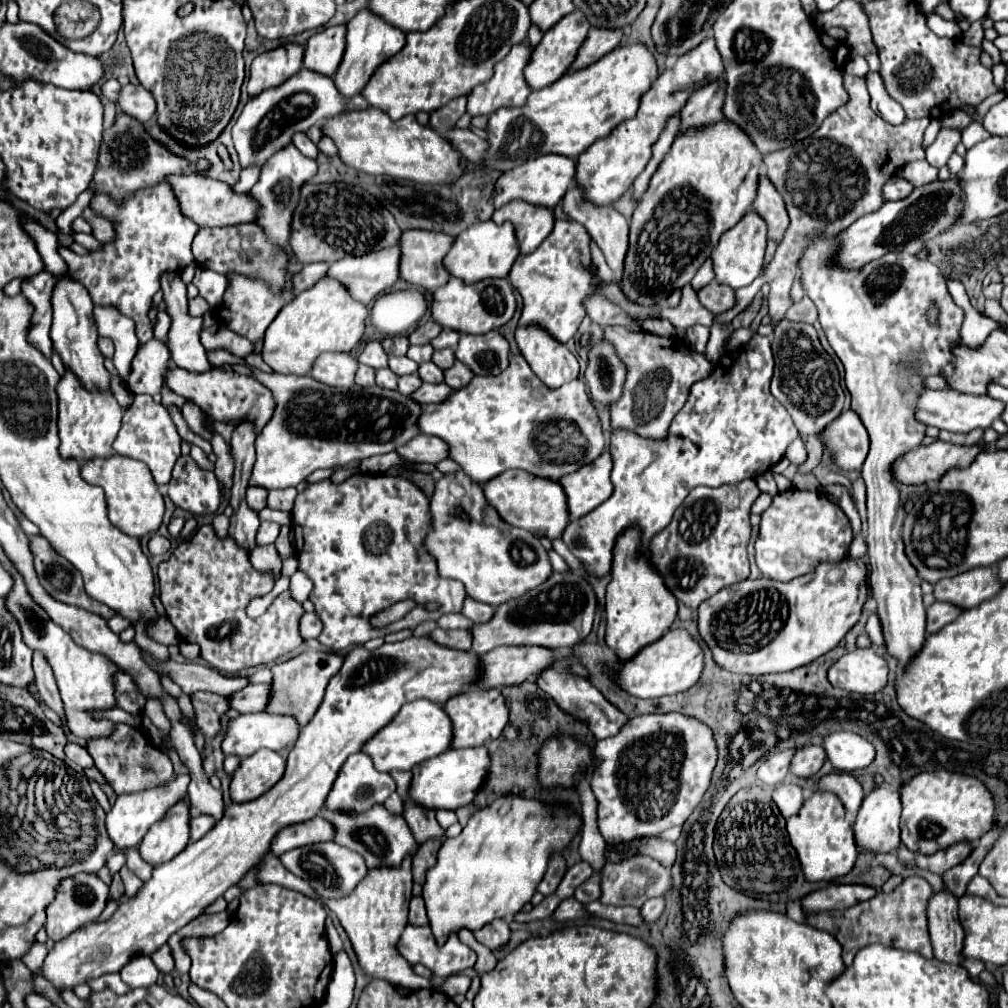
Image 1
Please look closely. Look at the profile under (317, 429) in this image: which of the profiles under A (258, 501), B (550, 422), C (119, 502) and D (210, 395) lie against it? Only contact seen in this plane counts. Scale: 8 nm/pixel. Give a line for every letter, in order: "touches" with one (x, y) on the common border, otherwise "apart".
A: touches (258, 486)
B: touches (417, 419)
C: apart
D: touches (273, 399)

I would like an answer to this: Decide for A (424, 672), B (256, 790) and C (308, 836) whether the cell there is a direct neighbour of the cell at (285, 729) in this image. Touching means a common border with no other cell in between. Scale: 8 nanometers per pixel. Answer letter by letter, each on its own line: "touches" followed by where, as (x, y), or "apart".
A: touches (296, 739)
B: touches (261, 748)
C: apart

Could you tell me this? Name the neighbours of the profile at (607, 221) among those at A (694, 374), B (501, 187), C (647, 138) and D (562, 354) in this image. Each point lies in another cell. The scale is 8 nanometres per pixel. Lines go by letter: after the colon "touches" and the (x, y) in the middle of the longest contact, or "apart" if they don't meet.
A: apart
B: touches (565, 192)
C: touches (587, 200)
D: apart

